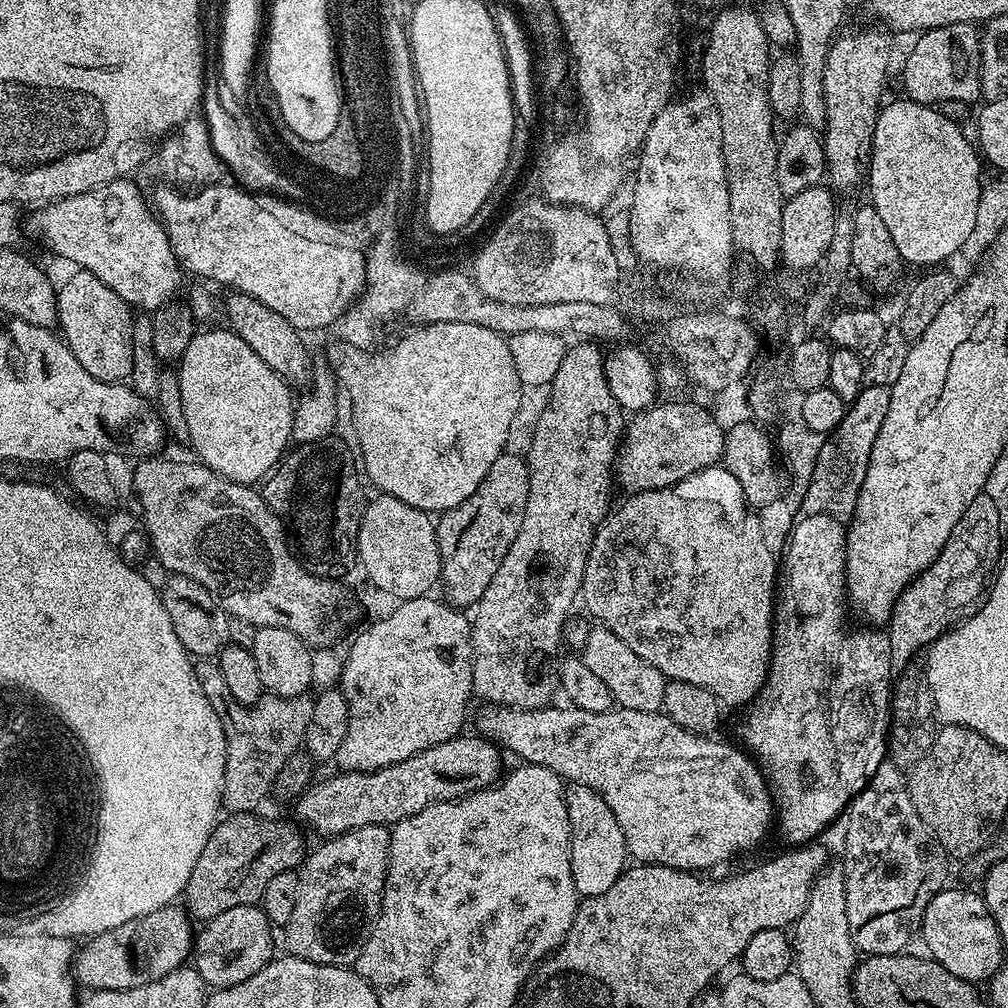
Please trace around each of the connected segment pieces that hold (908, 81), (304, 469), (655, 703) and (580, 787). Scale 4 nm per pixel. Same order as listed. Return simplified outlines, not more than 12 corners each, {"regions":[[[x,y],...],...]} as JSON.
{"regions":[[[975,23],[927,29],[904,60],[917,104],[977,100]],[[296,444],[262,484],[304,567],[357,559],[366,503],[348,448]],[[603,626],[582,658],[621,708],[659,712],[666,677]],[[569,783],[574,886],[606,894],[626,867],[622,826],[599,792]]]}

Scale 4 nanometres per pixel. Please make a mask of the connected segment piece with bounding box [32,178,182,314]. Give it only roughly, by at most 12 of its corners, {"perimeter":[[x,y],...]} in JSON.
{"perimeter":[[128,178],[45,203],[54,255],[151,314],[182,269]]}

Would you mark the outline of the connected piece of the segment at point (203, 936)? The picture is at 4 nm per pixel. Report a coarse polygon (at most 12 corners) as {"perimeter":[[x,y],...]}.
{"perimeter":[[263,907],[230,908],[194,936],[190,960],[211,989],[273,959]]}

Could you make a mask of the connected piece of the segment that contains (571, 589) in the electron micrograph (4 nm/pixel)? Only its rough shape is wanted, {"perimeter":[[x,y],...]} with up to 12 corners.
{"perimeter":[[567,349],[518,538],[470,620],[472,694],[546,708],[626,413]]}

